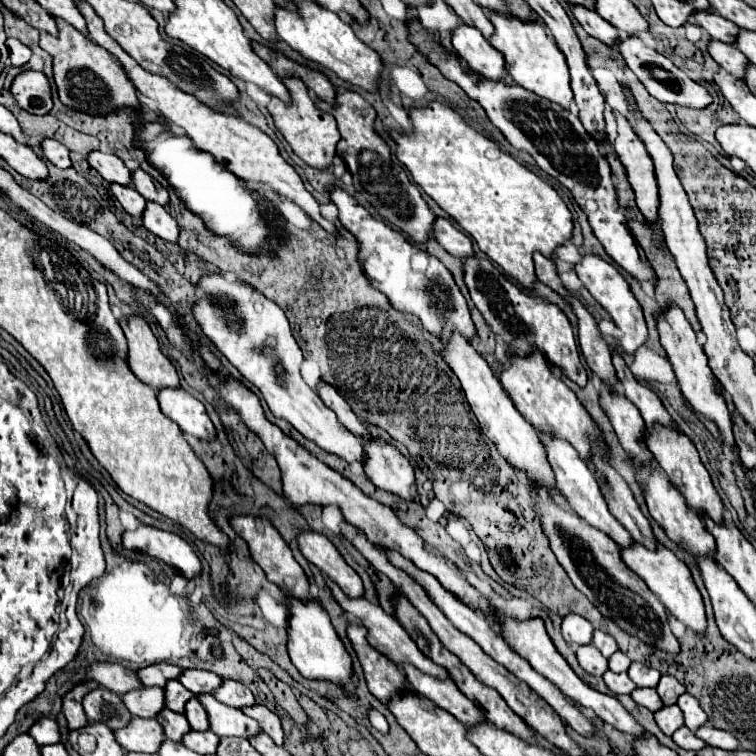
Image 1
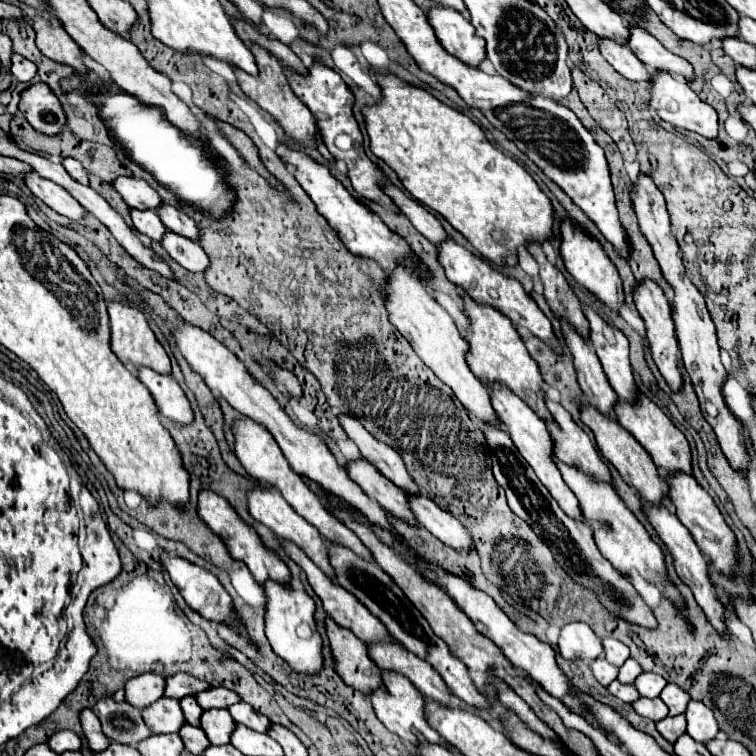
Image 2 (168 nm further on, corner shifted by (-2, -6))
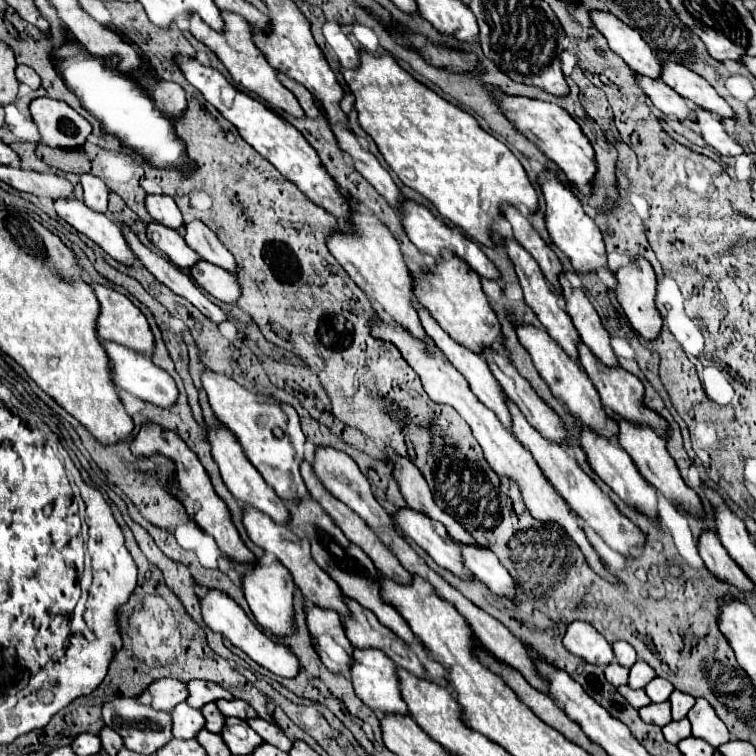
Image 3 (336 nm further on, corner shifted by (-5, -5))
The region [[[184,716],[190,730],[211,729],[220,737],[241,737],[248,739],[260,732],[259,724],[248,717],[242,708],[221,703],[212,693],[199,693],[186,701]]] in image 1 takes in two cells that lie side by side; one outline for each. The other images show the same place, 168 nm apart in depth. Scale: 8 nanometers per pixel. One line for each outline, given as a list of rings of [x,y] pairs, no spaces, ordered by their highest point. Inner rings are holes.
[[[212,693],[194,695],[207,712],[209,728],[220,737],[241,737],[248,739],[260,732],[259,724],[248,717],[242,708],[235,708],[221,703]]]
[[[195,696],[190,697],[189,701],[186,701],[184,716],[190,725],[190,730],[205,731],[206,729],[210,729],[207,712],[198,703]]]

